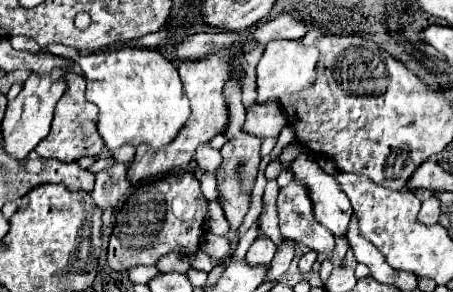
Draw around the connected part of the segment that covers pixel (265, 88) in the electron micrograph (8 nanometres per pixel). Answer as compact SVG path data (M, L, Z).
M273 40L265 46L265 52L257 64L257 94L259 102L281 98L283 94L293 94L309 88L313 84L315 66L319 52L315 46L303 46L299 40Z

